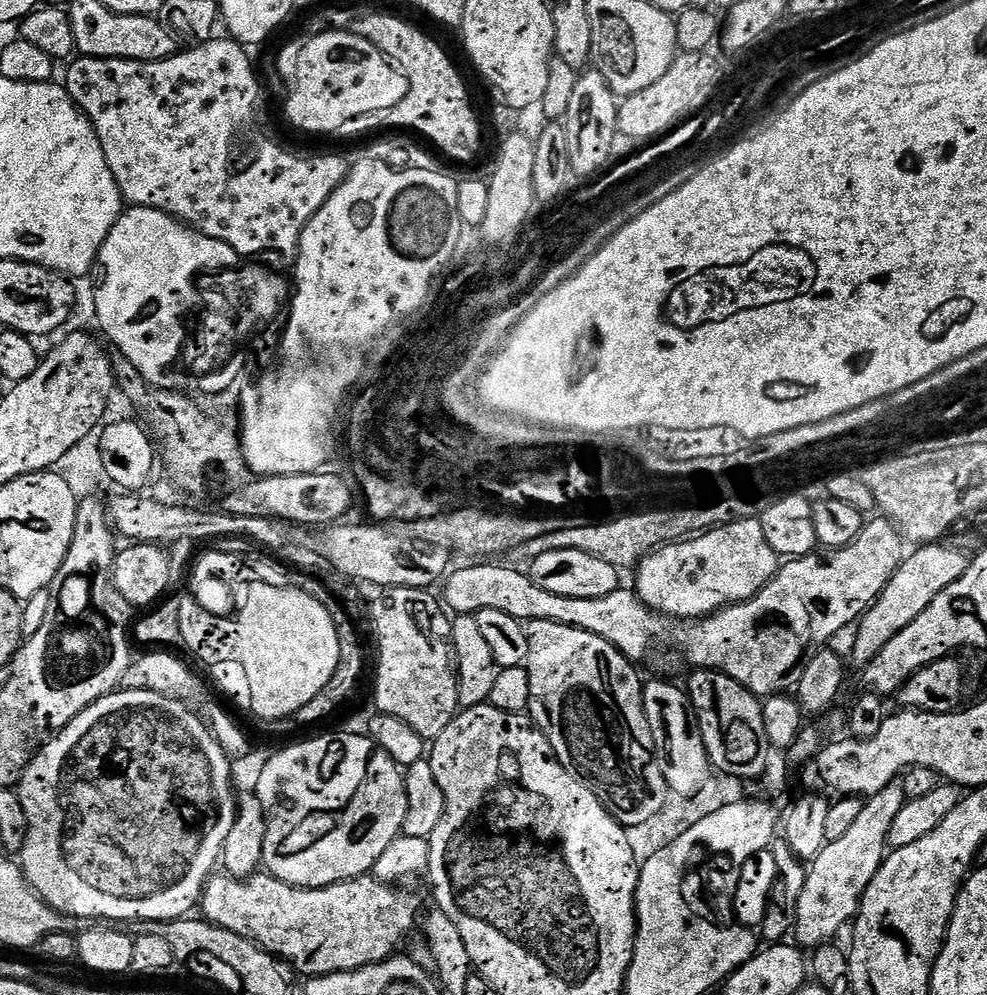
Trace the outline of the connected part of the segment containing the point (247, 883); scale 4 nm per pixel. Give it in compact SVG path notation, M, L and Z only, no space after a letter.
M216 874L204 885L203 908L203 919L242 938L253 940L272 956L279 956L304 978L353 972L362 966L387 960L399 949L396 947L399 946L400 939L410 935L415 924L417 927L421 915L420 900L414 893L407 892L404 886L383 884L371 874L343 880L325 888L295 888L267 874L255 874L248 879Z

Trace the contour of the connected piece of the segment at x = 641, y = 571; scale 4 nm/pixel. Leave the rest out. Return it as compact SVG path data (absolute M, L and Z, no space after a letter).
M759 519L739 520L733 524L721 524L719 528L709 528L706 532L663 545L648 553L635 569L634 591L647 608L655 610L661 617L675 618L677 621L699 620L721 608L727 608L729 604L738 604L751 598L764 588L777 567L777 554L766 542Z

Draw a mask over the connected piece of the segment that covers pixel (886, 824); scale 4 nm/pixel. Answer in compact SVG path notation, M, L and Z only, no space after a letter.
M900 782L887 784L878 794L867 797L862 814L858 814L850 830L846 830L842 838L827 841L815 860L807 865L805 885L794 911L795 943L801 949L815 950L829 943L833 939L832 935L855 917L866 886L870 886L880 863L884 861L890 826L898 810L902 810L905 799L904 786Z

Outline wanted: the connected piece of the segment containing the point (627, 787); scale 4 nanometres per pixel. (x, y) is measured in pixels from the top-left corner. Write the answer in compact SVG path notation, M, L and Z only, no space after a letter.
M545 620L527 621L528 659L526 667L530 678L530 696L527 715L550 742L556 761L586 790L590 790L606 805L612 816L625 828L642 825L660 808L656 787L662 781L656 762L650 726L642 704L642 679L636 673L637 665L627 660L610 642L578 630L574 626L562 626Z

